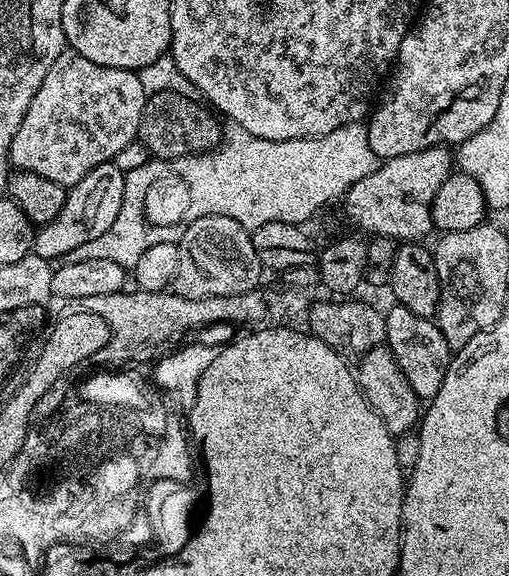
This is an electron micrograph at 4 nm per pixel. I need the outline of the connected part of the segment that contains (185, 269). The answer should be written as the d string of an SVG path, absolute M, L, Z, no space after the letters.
M203 216L195 220L195 224L187 228L187 232L183 232L177 247L179 272L175 272L172 293L187 296L187 300L203 300L207 296L239 296L246 294L248 290L258 289L257 281L263 275L263 267L259 256L255 256L252 233L243 224L239 224L239 220L231 220L231 216Z

